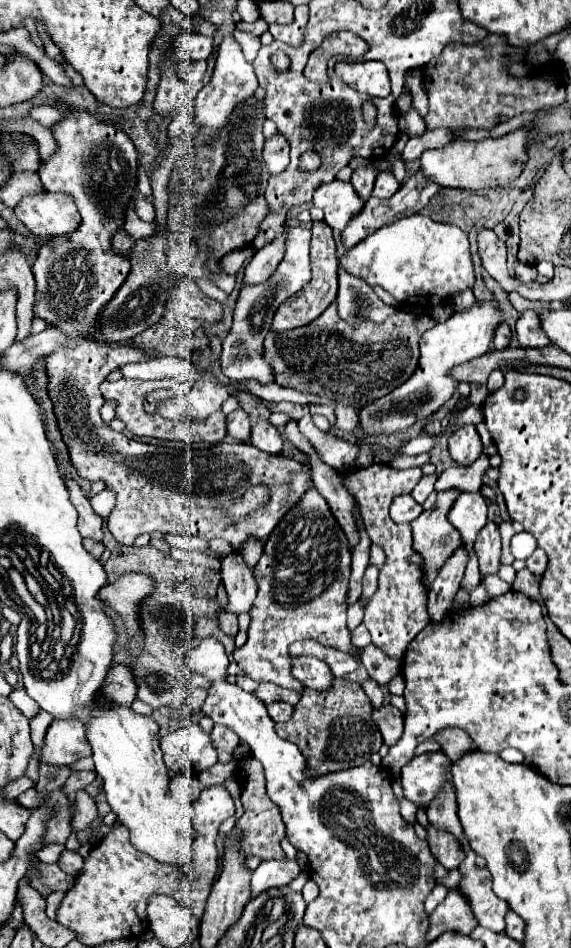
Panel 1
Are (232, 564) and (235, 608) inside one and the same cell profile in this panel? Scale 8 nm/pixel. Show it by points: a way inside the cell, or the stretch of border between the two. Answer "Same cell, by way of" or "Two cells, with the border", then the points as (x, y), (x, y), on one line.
Same cell, by way of (240, 590)

